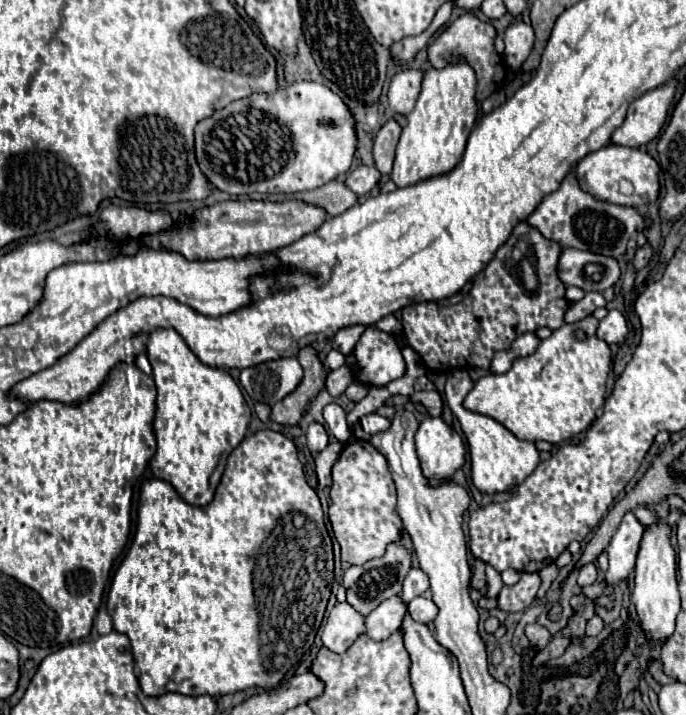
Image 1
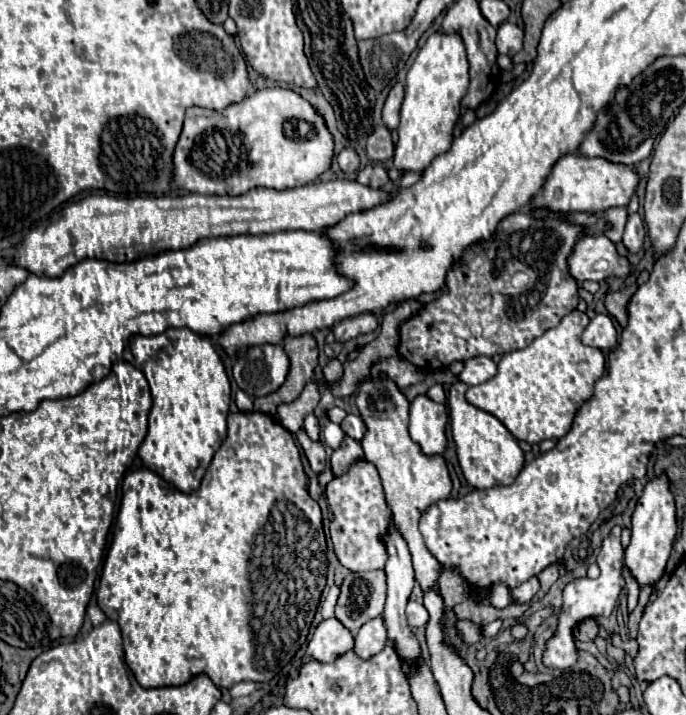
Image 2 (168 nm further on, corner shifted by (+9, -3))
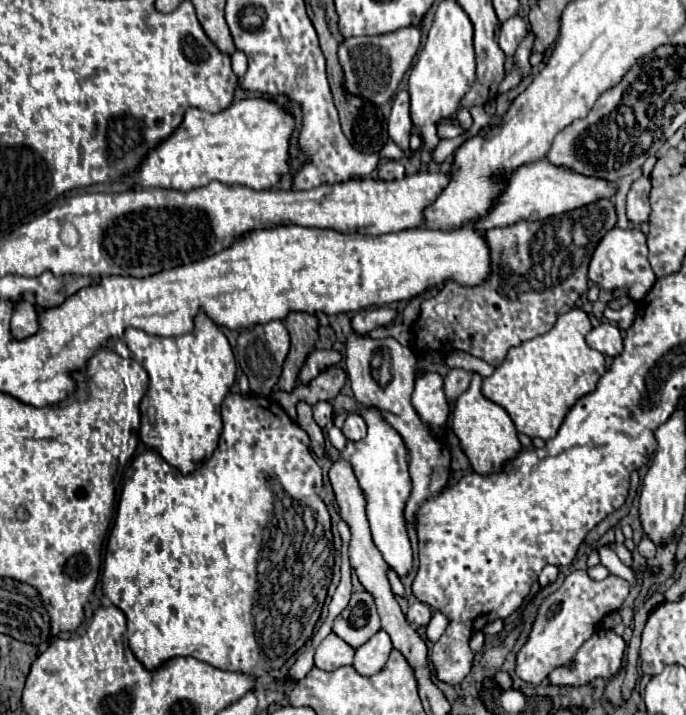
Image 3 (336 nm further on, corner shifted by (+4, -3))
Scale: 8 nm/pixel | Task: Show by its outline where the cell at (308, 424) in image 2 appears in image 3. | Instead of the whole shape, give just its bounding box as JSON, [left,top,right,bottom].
[313,401,333,427]

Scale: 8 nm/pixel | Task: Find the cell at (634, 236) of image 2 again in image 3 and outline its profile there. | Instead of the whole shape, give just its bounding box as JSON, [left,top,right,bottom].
[627,175,651,225]

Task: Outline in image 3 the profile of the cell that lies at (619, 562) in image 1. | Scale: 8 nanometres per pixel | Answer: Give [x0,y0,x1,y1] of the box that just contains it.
[515,571,629,685]

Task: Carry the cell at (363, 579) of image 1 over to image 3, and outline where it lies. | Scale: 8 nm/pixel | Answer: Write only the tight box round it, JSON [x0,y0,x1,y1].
[333,591,381,649]

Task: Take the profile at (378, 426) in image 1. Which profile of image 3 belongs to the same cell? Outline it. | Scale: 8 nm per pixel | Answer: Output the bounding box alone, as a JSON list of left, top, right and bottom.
[343,413,365,441]

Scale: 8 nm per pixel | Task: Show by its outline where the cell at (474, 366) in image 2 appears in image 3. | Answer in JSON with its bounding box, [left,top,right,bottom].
[445,369,471,403]

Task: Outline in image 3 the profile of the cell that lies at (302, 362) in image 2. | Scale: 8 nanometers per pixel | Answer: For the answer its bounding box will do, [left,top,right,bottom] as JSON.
[277,311,317,391]

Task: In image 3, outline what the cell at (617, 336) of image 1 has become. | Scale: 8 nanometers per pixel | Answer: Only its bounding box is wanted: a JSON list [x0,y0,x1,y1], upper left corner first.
[587,323,623,357]

